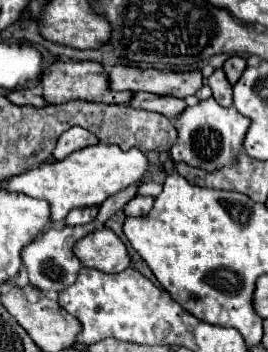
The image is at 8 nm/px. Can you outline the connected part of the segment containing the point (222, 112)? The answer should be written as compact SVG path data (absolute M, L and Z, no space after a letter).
M214 97L206 101L198 101L196 105L186 107L178 119L174 121L178 137L174 145L170 147L170 155L176 163L184 161L188 165L200 167L204 171L216 171L220 167L232 165L236 161L236 155L242 149L242 141L246 135L246 129L250 127L250 119L240 115L234 107L222 107L214 101Z

